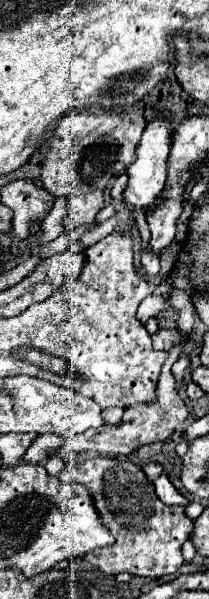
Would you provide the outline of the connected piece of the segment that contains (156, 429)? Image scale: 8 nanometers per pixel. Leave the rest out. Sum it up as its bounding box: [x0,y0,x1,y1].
[48,346,188,460]

